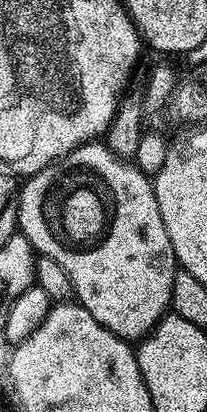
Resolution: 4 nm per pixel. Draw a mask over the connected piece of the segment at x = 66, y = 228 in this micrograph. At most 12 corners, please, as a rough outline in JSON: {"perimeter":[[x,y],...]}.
{"perimeter":[[103,141],[19,189],[80,307],[142,340],[177,270],[155,184]]}

